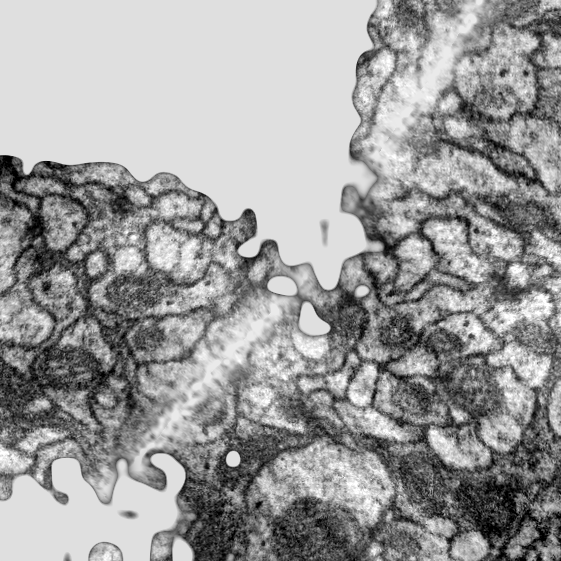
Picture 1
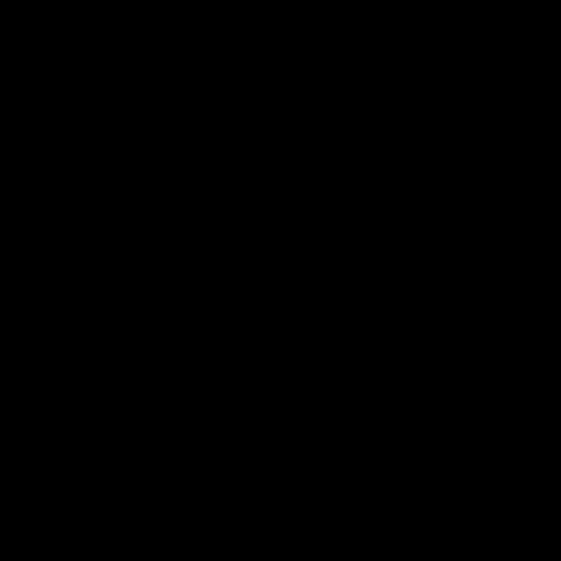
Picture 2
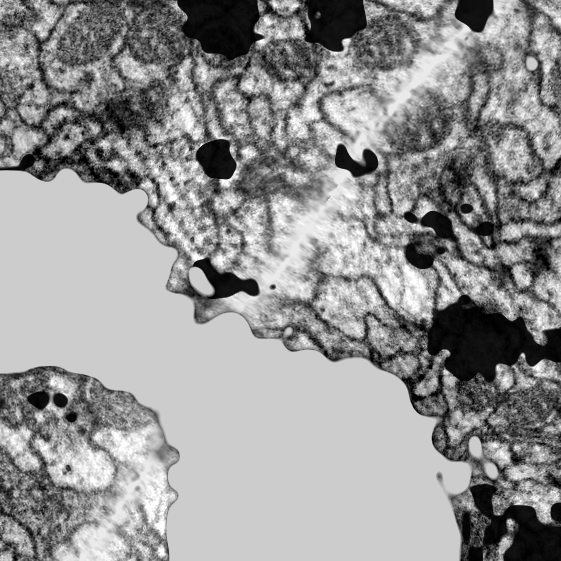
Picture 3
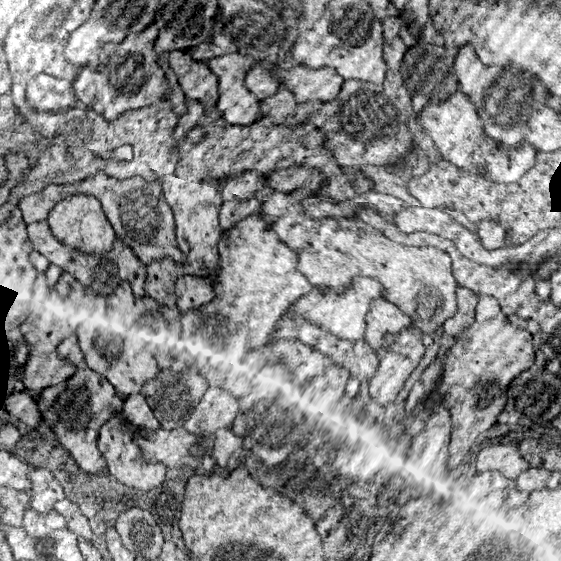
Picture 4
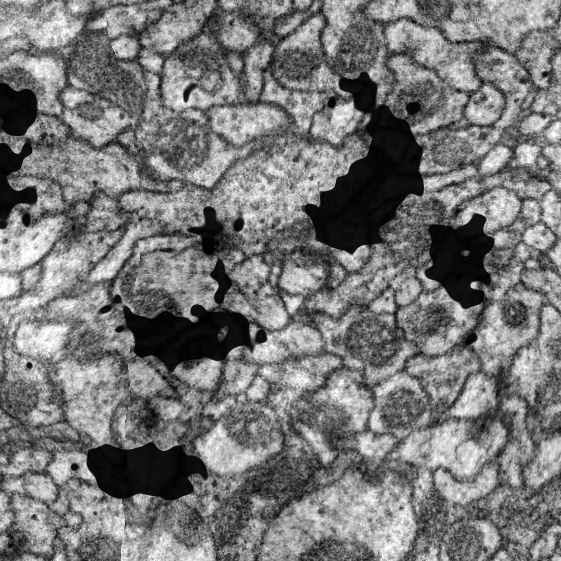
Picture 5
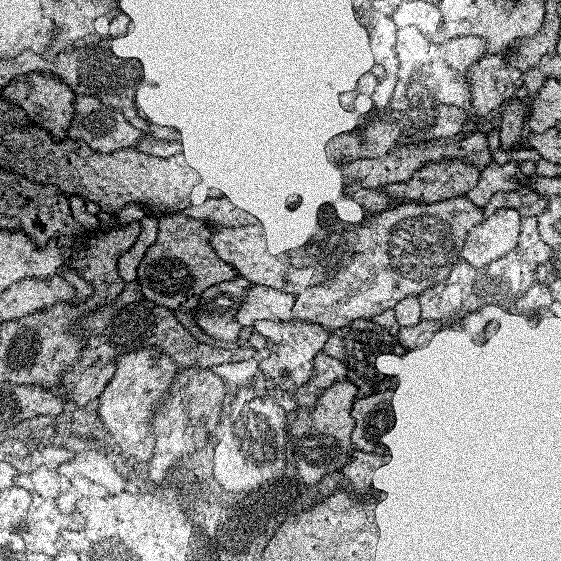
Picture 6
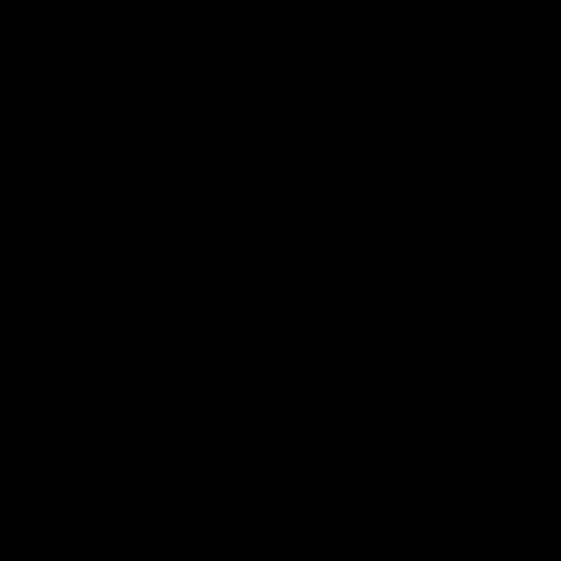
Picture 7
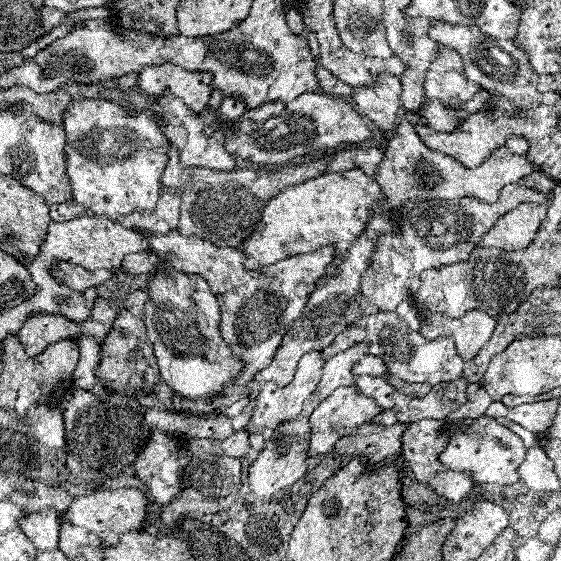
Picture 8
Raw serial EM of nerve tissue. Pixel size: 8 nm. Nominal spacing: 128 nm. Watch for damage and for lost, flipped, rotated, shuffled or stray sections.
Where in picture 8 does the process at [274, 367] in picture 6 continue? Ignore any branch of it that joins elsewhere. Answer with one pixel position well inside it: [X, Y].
[274, 407]

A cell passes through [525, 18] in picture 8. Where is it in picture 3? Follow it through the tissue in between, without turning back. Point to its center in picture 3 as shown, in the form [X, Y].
[69, 139]

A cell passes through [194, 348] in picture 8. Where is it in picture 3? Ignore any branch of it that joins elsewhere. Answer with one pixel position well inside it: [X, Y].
[406, 283]

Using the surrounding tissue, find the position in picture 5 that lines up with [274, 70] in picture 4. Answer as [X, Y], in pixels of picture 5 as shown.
[267, 108]

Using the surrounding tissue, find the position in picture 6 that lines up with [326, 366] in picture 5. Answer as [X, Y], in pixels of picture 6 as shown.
[319, 365]

